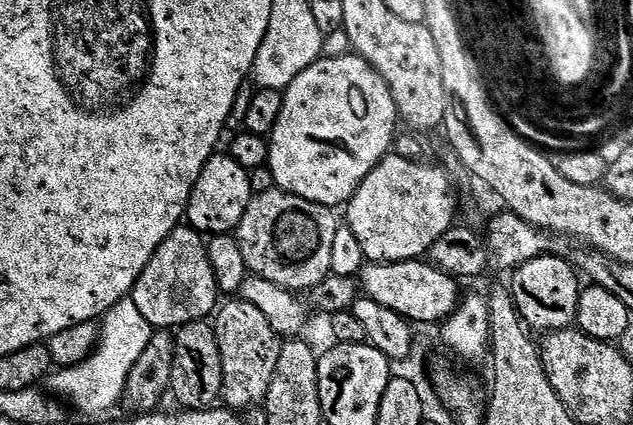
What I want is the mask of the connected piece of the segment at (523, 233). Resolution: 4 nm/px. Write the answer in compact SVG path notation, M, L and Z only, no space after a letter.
M506 210L493 217L488 221L487 227L489 227L489 252L481 244L472 248L465 242L451 242L446 237L441 237L434 242L431 249L432 263L436 267L442 268L449 276L462 278L461 276L483 275L489 268L489 256L499 267L512 270L517 265L536 256L544 256L550 251L550 233L539 228L532 228L527 222L523 222L523 218L516 216L514 212Z

